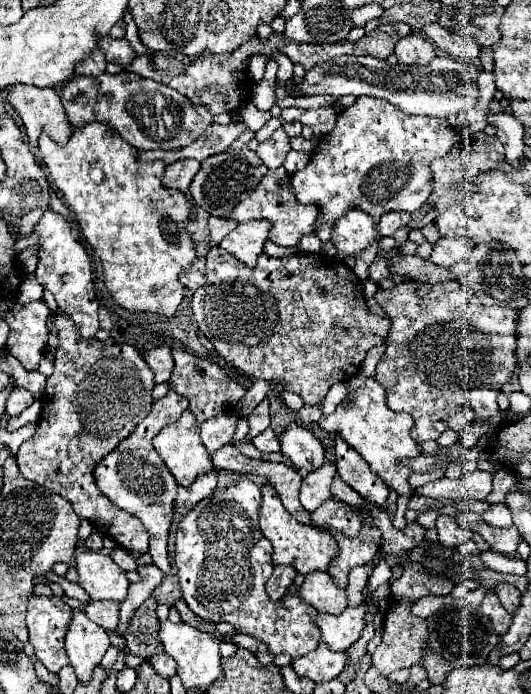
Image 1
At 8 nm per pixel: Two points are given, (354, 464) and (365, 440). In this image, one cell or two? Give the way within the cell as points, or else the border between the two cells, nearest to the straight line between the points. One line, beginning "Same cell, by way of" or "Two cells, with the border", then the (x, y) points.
Two cells, with the border (336, 436), (343, 438), (353, 450), (356, 450), (367, 461), (370, 469), (386, 482), (386, 485), (390, 487), (392, 492)

